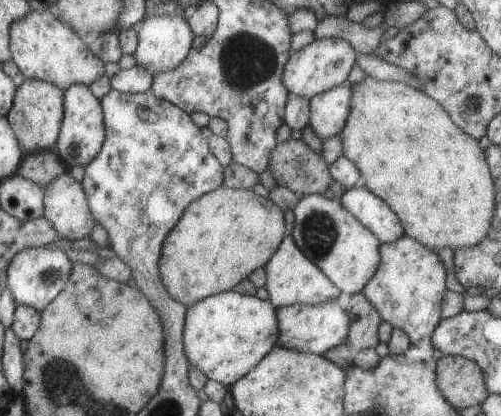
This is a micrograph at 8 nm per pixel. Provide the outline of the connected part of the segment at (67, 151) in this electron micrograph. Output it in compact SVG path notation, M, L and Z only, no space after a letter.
M75 84L64 91L64 116L58 135L56 153L68 170L75 165L85 167L99 153L106 138L101 102L85 84Z

